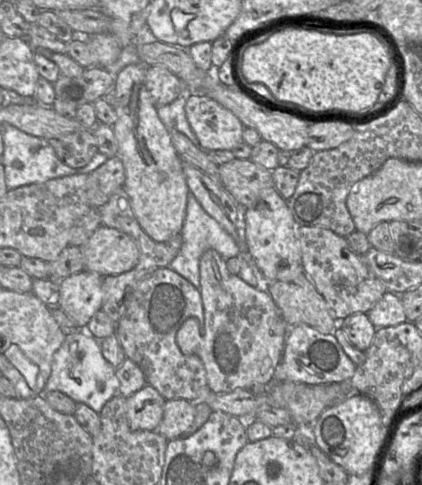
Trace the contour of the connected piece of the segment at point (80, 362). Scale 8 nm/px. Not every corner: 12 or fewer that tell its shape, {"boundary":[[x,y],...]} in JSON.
{"boundary":[[86,328],[55,352],[44,393],[100,414],[119,391],[116,368]]}

